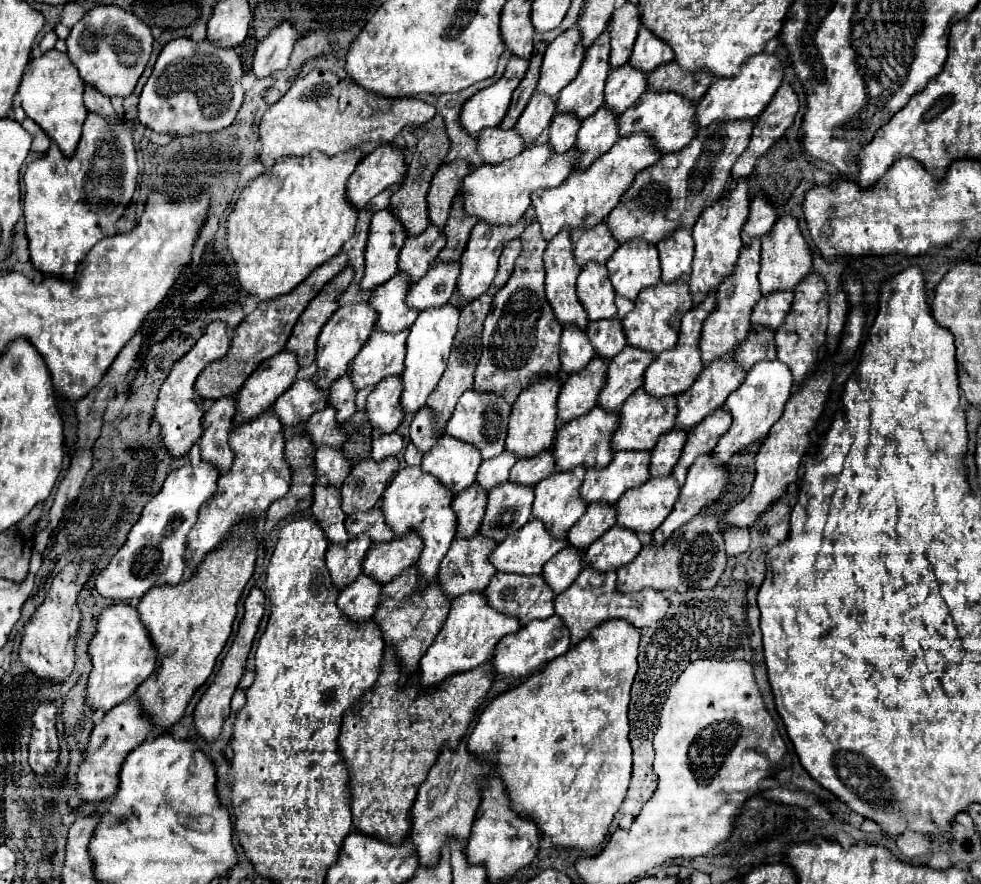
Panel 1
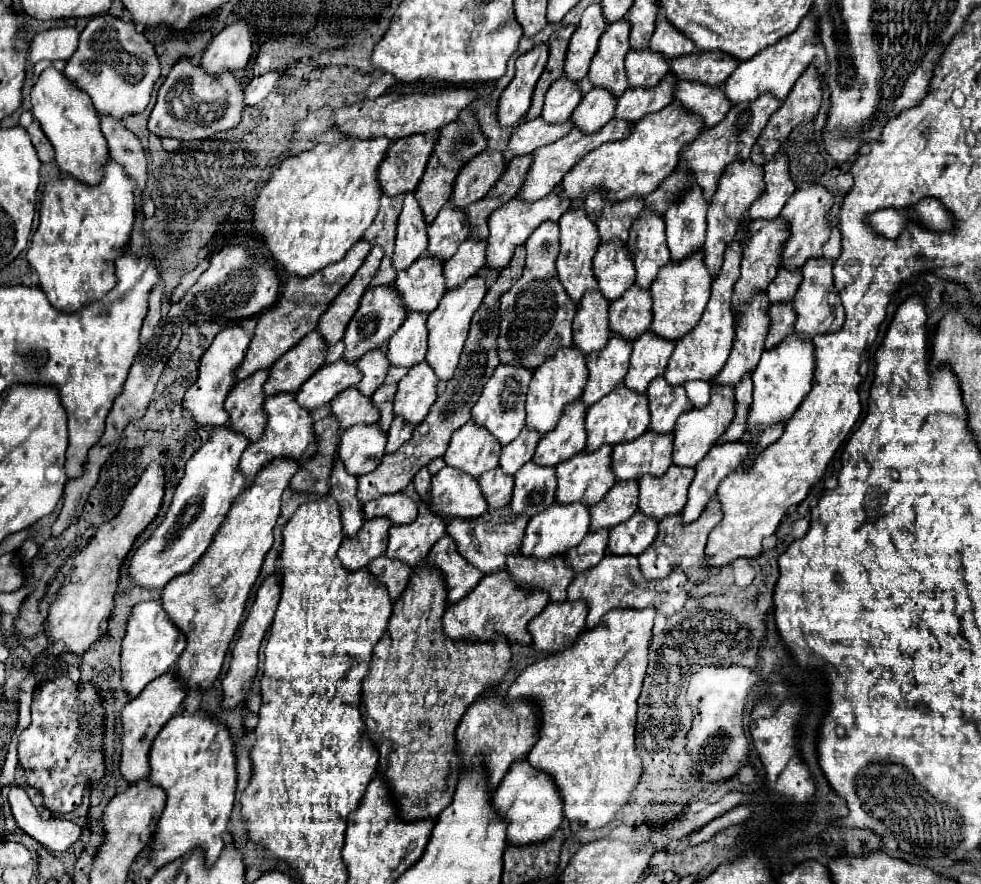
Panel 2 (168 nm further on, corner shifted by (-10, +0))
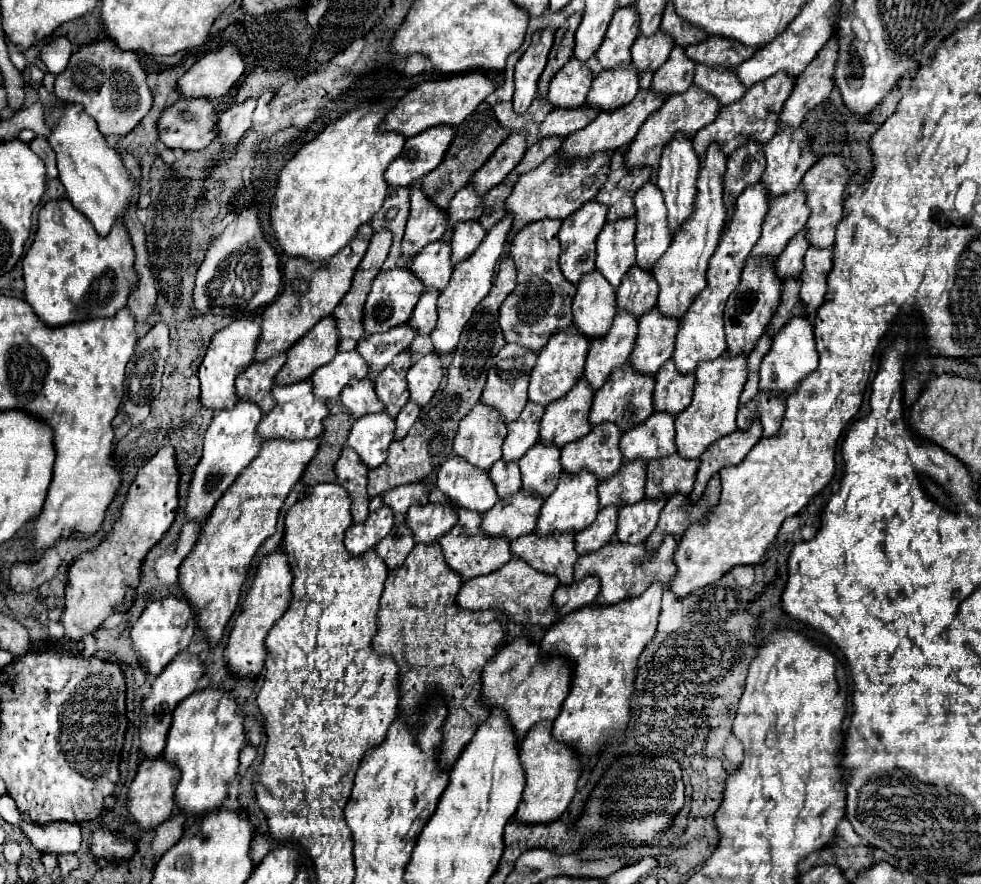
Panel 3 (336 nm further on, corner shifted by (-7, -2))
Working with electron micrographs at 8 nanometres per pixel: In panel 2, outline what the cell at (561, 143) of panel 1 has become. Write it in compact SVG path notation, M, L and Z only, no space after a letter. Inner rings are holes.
M592 88L570 116L574 128L578 128L582 134L598 132L606 122L610 122L610 110L614 110L614 102L616 100L610 98L606 90Z

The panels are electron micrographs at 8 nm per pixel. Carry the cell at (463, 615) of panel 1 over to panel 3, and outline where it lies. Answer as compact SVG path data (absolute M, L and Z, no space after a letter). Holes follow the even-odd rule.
M511 558L503 568L487 574L487 576L479 576L479 578L471 578L467 580L457 596L457 604L461 608L467 610L487 610L487 608L497 608L507 612L515 622L525 624L525 626L541 626L541 628L549 628L553 626L559 616L557 616L557 608L553 604L553 592L559 586L559 578L551 576L551 574L543 574L543 572L535 572L535 568L531 568L525 560L521 558ZM515 602L517 612L511 612L509 606Z

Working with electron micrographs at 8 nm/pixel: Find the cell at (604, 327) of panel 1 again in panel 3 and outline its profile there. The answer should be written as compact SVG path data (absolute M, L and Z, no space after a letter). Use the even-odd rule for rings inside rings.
M637 264L629 268L617 290L617 308L623 308L637 318L655 306L655 296L659 294L659 284L651 276L651 270L643 270Z

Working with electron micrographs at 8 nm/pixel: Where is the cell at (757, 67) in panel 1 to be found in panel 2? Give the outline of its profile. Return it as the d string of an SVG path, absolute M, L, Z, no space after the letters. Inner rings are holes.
M806 16L798 30L792 32L790 36L782 38L774 46L758 52L754 58L744 60L738 64L738 68L730 74L730 78L724 84L724 94L732 104L742 104L742 102L752 102L762 94L772 94L776 100L784 100L788 92L792 90L794 82L802 76L802 72L808 68L808 64L814 60L814 44L810 42L810 32L816 30L816 22L812 16Z

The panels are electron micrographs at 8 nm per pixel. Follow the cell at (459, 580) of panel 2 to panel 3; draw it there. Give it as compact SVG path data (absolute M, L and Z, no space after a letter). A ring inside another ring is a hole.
M461 508L461 510L457 510L457 514L459 514L459 522L447 534L443 534L439 538L439 542L443 546L445 560L449 562L449 566L453 570L457 570L463 576L463 580L495 572L503 564L507 564L507 560L511 560L509 542L503 536L487 536L481 530L481 514L479 512L471 512L467 508Z

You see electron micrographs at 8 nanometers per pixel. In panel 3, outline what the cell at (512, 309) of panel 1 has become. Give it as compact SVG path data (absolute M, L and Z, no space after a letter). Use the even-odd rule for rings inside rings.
M537 220L523 226L511 240L509 258L517 268L517 286L499 308L499 326L507 342L523 344L539 352L555 330L571 326L571 304L575 284L567 282L559 270L559 232L561 220Z

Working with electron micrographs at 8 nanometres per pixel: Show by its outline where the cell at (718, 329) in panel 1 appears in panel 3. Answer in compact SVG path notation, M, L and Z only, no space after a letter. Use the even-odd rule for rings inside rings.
M797 186L795 190L769 200L769 214L763 222L763 234L761 234L759 242L755 244L751 256L779 256L779 252L783 252L783 248L787 246L787 240L791 240L809 220L811 210L805 204L805 198L807 198L807 194L803 192L801 186Z

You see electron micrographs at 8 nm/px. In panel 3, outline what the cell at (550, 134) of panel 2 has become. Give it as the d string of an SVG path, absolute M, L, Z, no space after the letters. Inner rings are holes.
M589 104L579 108L555 108L547 114L545 122L539 126L541 136L569 136L587 124L591 124L599 114L599 108Z

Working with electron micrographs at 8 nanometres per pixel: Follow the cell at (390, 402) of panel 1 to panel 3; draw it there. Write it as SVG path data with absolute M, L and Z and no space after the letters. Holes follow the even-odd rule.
M435 352L417 360L407 372L411 400L415 400L419 406L425 406L439 388L441 378L443 378L443 362Z

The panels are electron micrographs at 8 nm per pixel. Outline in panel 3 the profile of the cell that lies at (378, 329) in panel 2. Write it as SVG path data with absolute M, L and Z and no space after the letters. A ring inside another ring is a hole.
M395 266L391 270L379 272L377 278L371 284L371 292L365 302L365 316L363 316L363 328L367 334L387 332L399 324L405 324L411 318L411 312L423 294L423 284L417 276L411 274L411 268L407 266Z

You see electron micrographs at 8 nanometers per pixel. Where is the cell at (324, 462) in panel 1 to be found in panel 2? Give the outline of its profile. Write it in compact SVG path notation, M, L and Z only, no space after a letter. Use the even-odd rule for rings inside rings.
M352 426L344 430L338 444L338 460L352 476L372 472L384 456L386 434L374 426Z

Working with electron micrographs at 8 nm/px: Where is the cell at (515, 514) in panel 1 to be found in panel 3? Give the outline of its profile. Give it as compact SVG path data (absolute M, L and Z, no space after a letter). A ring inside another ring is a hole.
M539 440L531 448L531 452L527 452L519 460L523 488L541 498L551 496L551 492L555 490L555 484L559 482L559 476L563 472L559 458L561 458L561 448L557 448L555 444L543 444Z

